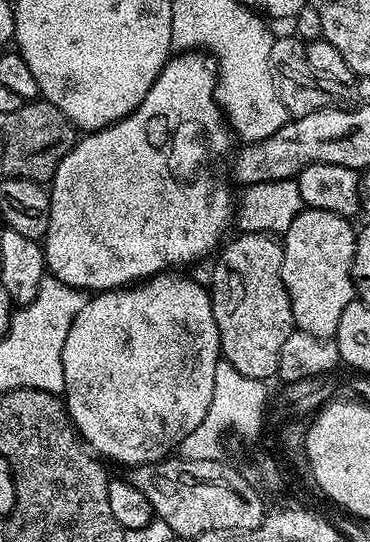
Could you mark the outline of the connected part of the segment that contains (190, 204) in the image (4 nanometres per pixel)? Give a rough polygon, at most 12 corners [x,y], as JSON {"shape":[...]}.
{"shape":[[203,52],[77,140],[44,268],[92,295],[206,256],[233,152]]}

